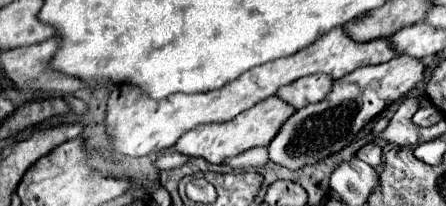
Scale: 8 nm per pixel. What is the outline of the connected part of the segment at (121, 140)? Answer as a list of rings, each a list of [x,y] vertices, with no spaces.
[[[332,29],[332,33],[326,33],[320,37],[320,41],[314,41],[308,45],[308,49],[302,49],[300,53],[294,53],[292,57],[284,57],[280,61],[268,61],[268,65],[260,65],[256,69],[250,69],[248,73],[240,75],[236,81],[214,89],[212,93],[196,93],[196,95],[182,95],[176,93],[172,97],[166,97],[162,101],[154,101],[146,95],[142,95],[138,89],[130,89],[128,85],[122,85],[110,93],[108,109],[106,109],[106,133],[110,137],[112,149],[116,153],[128,155],[128,157],[144,157],[150,153],[156,153],[160,149],[174,147],[176,141],[192,131],[198,125],[208,123],[226,123],[234,119],[238,113],[250,109],[258,101],[270,97],[276,93],[278,87],[288,85],[300,77],[324,73],[332,79],[340,79],[354,71],[356,67],[366,65],[378,65],[386,63],[396,53],[390,49],[390,39],[376,39],[368,43],[354,43],[344,29]]]

